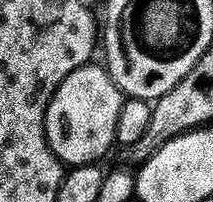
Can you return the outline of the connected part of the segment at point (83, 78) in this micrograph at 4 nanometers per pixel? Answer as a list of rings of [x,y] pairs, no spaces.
[[[91,64],[72,72],[64,84],[52,96],[52,104],[46,113],[46,135],[52,152],[60,159],[63,167],[98,166],[118,141],[117,125],[124,95],[113,82],[105,65]]]

